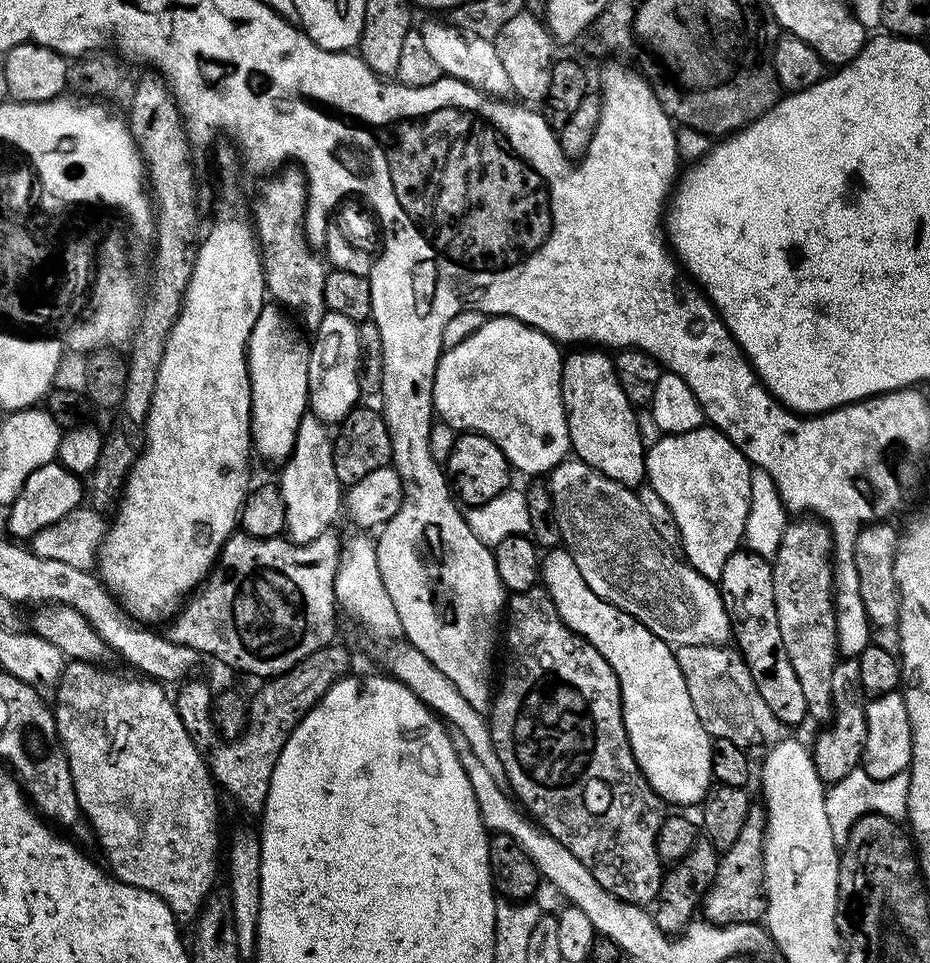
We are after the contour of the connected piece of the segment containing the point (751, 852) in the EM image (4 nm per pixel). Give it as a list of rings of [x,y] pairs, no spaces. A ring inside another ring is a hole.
[[[749,803],[742,831],[739,832],[734,846],[723,849],[720,865],[714,874],[714,882],[708,887],[708,893],[704,895],[702,905],[704,920],[714,925],[727,925],[757,923],[765,919],[767,898],[763,868],[764,829],[765,807],[763,803]]]

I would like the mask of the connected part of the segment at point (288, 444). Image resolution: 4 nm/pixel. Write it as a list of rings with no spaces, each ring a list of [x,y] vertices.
[[[265,303],[248,339],[248,381],[252,395],[252,446],[255,455],[275,466],[283,465],[294,450],[298,426],[309,411],[308,354],[305,333],[275,303]]]

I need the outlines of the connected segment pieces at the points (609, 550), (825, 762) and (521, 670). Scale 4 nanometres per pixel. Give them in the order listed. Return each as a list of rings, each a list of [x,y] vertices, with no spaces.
[[[567,458],[546,476],[546,487],[552,496],[552,517],[556,520],[557,528],[560,531],[560,543],[563,550],[568,551],[567,559],[570,561],[571,567],[575,568],[578,574],[582,574],[582,578],[586,578],[586,586],[590,586],[590,590],[594,590],[594,594],[598,594],[598,598],[602,598],[606,602],[610,602],[616,608],[621,608],[626,614],[630,614],[638,622],[642,622],[642,626],[646,626],[646,630],[650,630],[658,638],[662,638],[668,644],[679,646],[682,644],[718,644],[723,645],[729,639],[730,629],[728,626],[728,615],[724,609],[724,599],[720,597],[719,587],[713,581],[703,577],[685,562],[679,555],[676,556],[675,551],[670,550],[669,545],[663,544],[658,538],[658,534],[654,530],[654,526],[650,522],[650,518],[646,514],[646,510],[642,510],[642,502],[639,495],[633,489],[626,487],[624,484],[614,482],[610,478],[606,478],[598,470],[594,470],[588,464],[575,458]]]
[[[855,658],[837,659],[830,694],[832,695],[832,718],[825,727],[829,728],[817,738],[816,745],[812,744],[810,748],[818,778],[828,786],[838,783],[840,779],[856,769],[861,763],[866,746],[868,713],[864,705],[866,697],[862,690],[862,682],[858,678],[858,662]]]
[[[543,586],[511,593],[506,600],[506,624],[507,620],[508,649],[504,652],[504,677],[500,680],[500,688],[498,684],[495,689],[490,705],[490,719],[487,723],[488,729],[492,733],[494,750],[497,751],[498,759],[502,762],[504,780],[511,795],[518,801],[519,807],[541,829],[557,839],[562,846],[570,850],[571,854],[574,854],[575,858],[578,858],[582,866],[590,870],[590,874],[597,879],[598,885],[602,886],[603,890],[627,903],[651,905],[660,895],[660,883],[664,881],[666,871],[656,849],[658,826],[662,826],[664,821],[666,804],[661,800],[660,795],[648,785],[647,778],[642,774],[642,770],[630,750],[630,742],[624,725],[624,711],[620,701],[620,683],[610,662],[606,662],[606,658],[602,658],[602,654],[598,654],[598,650],[594,650],[594,646],[590,646],[590,642],[586,642],[566,627],[564,619],[561,618],[554,606],[551,592],[547,592]]]

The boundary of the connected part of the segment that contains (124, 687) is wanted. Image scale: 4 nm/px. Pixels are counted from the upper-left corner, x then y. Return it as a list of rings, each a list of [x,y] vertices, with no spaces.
[[[68,660],[54,688],[56,735],[68,756],[81,817],[96,831],[115,879],[162,898],[177,921],[195,921],[213,895],[216,871],[222,868],[221,861],[216,861],[216,855],[222,852],[220,808],[216,805],[218,785],[208,770],[204,753],[196,749],[190,734],[186,734],[175,703],[169,693],[164,693],[165,685],[100,667],[104,666],[90,660]]]

